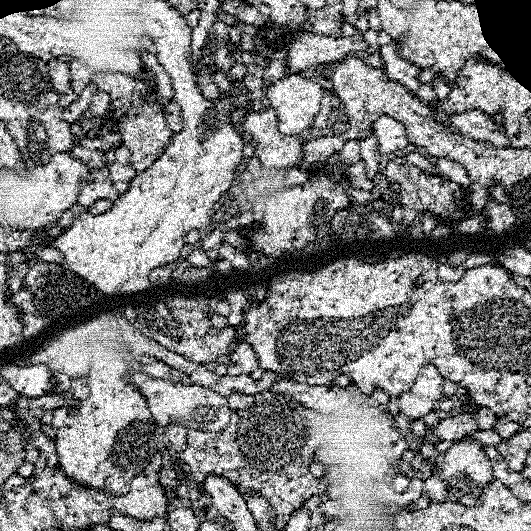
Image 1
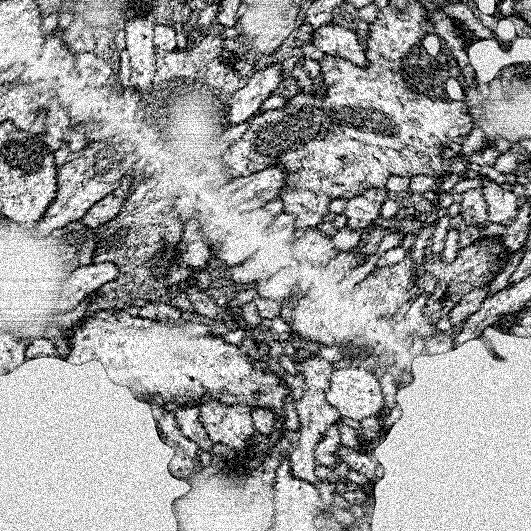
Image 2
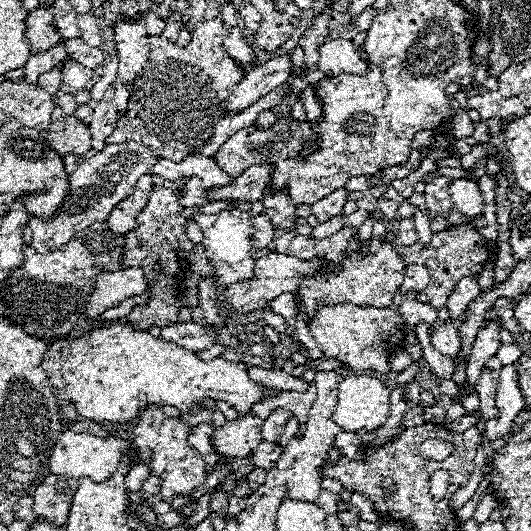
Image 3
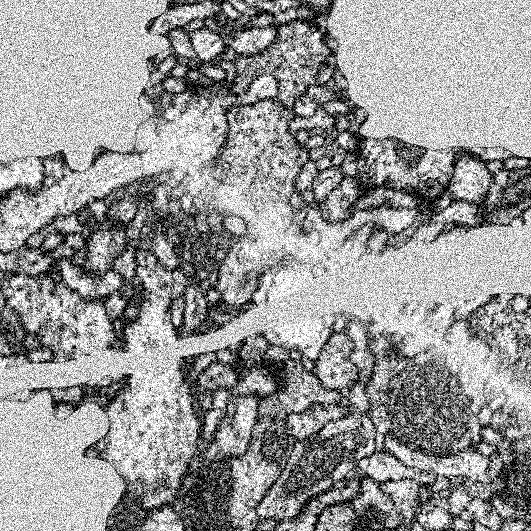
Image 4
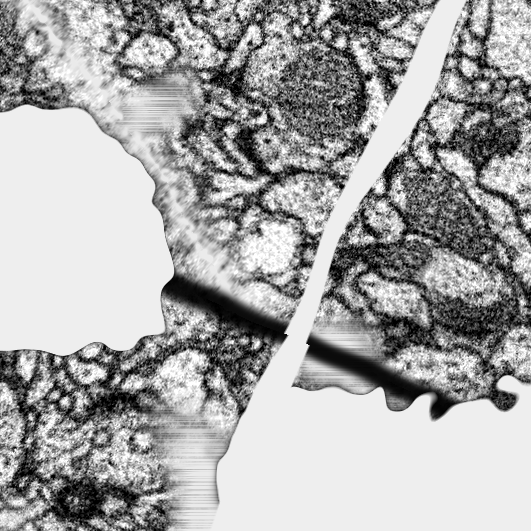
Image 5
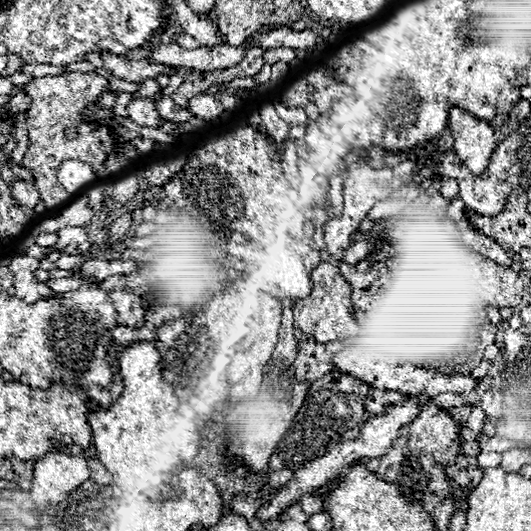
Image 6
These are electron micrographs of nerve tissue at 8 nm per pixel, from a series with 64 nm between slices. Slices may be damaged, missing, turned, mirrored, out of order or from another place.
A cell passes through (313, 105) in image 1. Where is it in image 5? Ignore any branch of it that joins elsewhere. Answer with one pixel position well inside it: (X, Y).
(181, 379)

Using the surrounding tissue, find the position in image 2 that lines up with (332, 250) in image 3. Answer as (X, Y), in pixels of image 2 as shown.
(357, 255)

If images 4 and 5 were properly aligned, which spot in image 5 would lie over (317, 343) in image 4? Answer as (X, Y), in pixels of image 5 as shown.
(286, 222)

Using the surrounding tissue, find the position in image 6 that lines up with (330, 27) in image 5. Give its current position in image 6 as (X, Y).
(508, 348)

